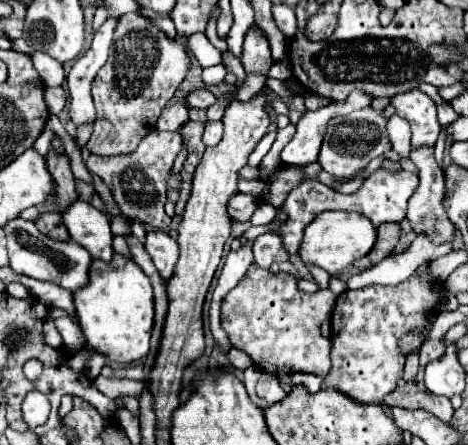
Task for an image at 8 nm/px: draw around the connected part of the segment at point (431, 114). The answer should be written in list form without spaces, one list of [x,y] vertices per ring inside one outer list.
[[[410,90],[392,98],[396,114],[406,118],[412,126],[412,148],[434,146],[442,130],[436,118],[436,104],[420,90]]]

